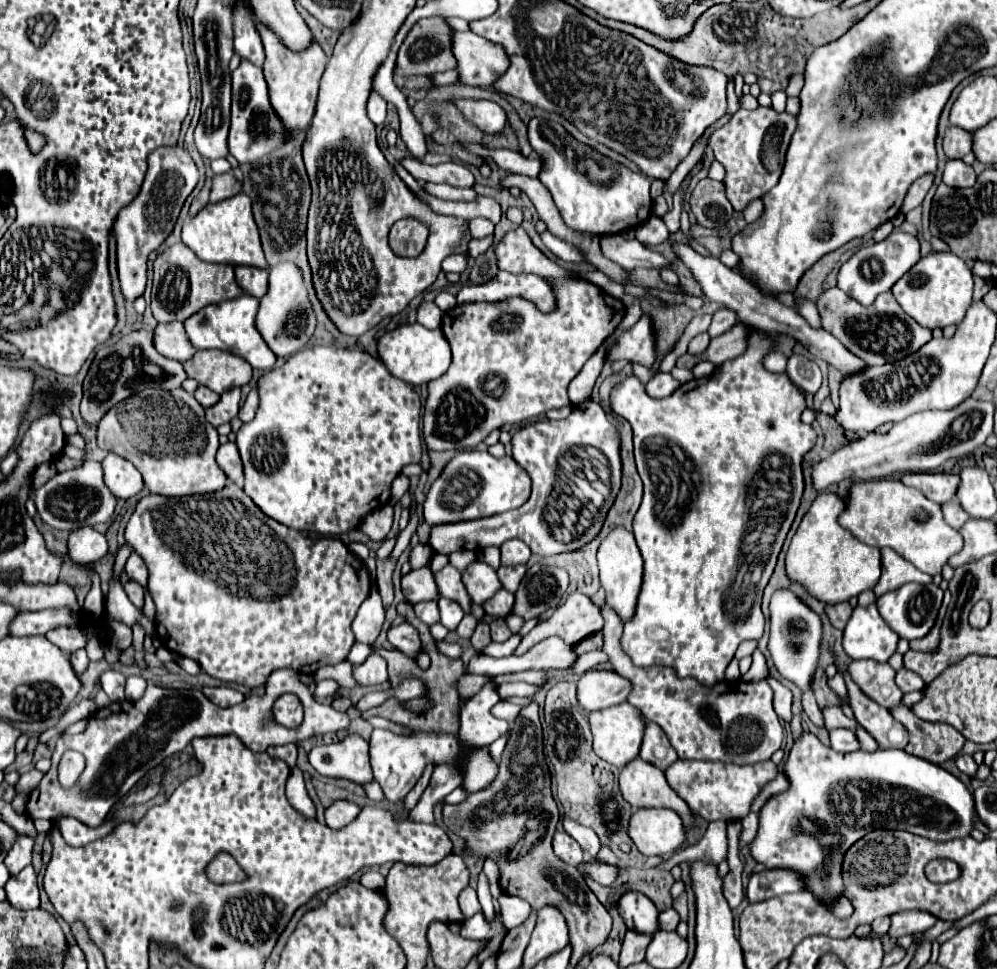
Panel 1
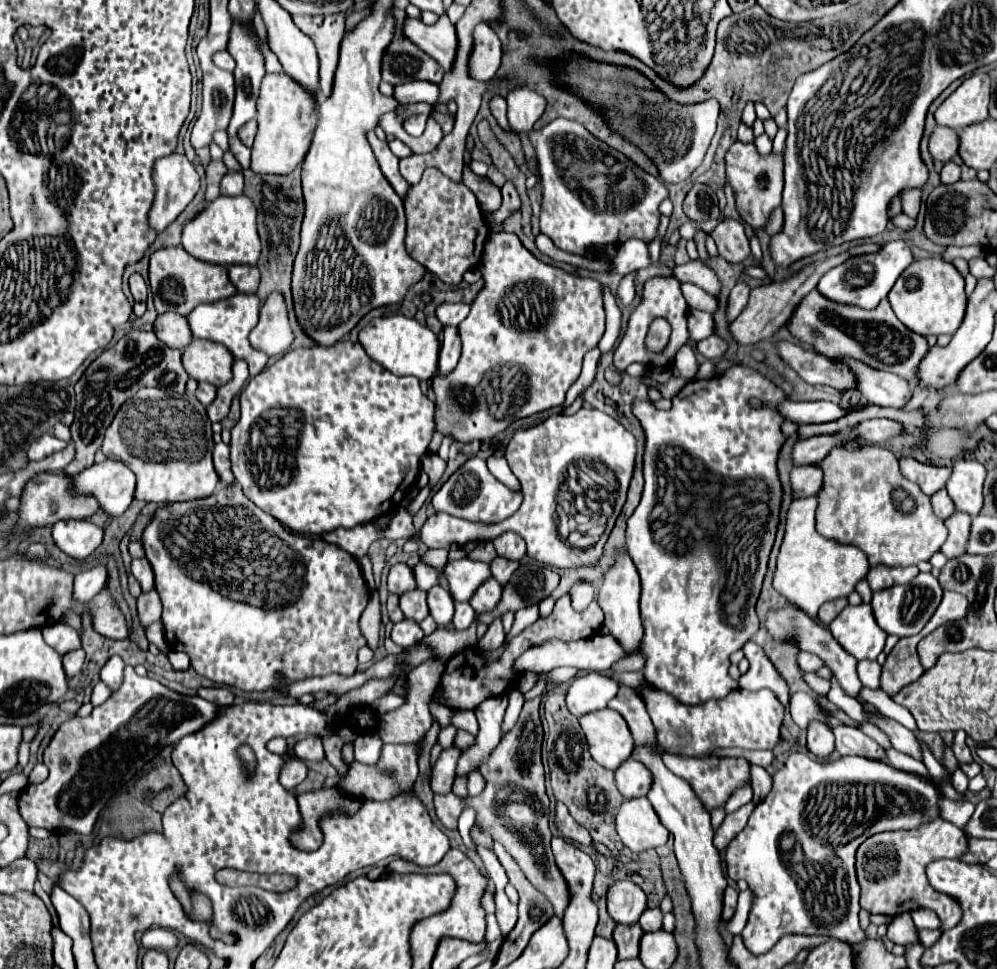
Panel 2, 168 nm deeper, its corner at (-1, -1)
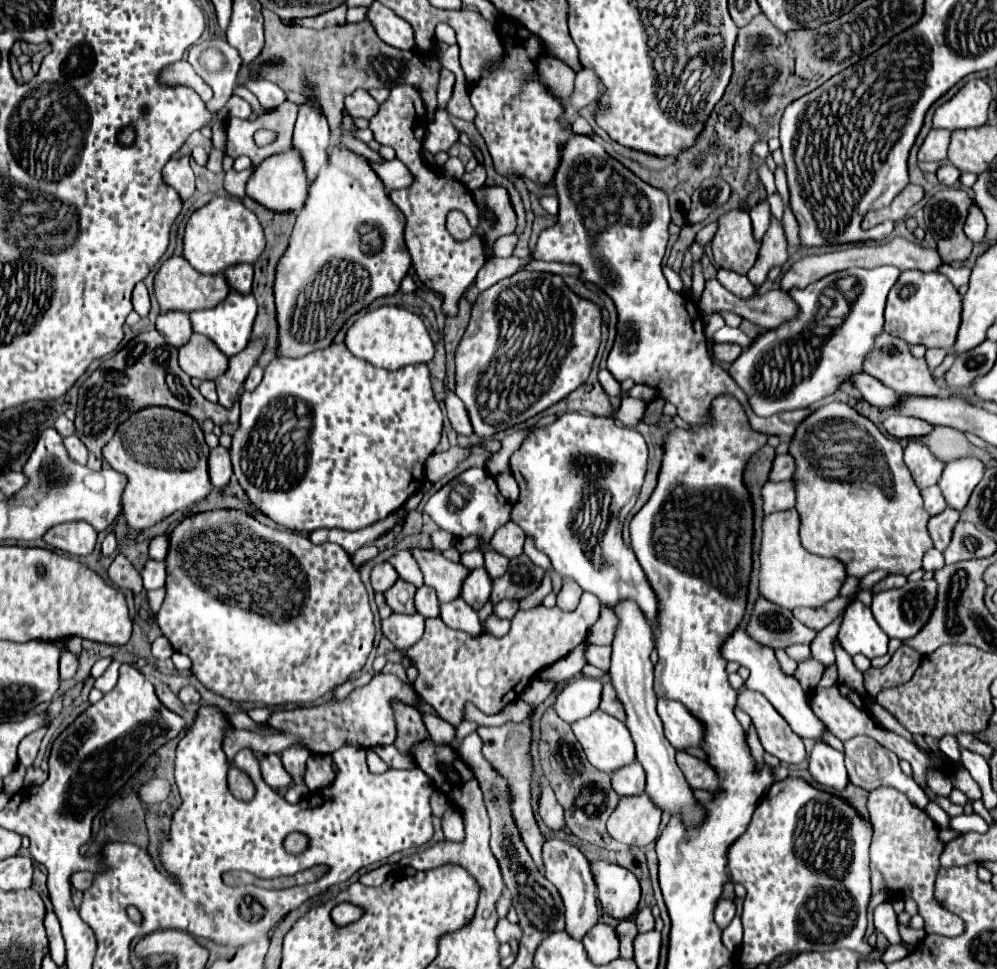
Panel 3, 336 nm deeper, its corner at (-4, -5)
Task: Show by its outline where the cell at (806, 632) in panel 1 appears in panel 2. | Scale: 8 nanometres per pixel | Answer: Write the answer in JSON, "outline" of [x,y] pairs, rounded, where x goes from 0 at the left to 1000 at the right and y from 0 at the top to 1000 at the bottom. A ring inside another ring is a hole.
{"outline":[[[813,745],[809,751],[809,774],[823,784],[831,784],[838,776],[836,755],[823,745]]]}

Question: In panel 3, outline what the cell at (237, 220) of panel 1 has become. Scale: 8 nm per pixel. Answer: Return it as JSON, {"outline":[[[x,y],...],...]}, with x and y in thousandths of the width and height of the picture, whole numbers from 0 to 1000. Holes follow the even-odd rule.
{"outline":[[[219,202],[197,217],[185,239],[185,260],[183,264],[203,283],[223,283],[233,272],[255,272],[265,258],[263,233],[253,217],[249,217],[237,204]]]}

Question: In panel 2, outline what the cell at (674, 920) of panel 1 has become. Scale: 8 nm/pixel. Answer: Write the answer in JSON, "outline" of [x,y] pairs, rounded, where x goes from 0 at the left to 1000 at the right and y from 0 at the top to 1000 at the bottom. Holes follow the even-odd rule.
{"outline":[[[649,937],[641,947],[641,956],[645,958],[645,962],[663,960],[663,949],[665,949],[665,943],[661,937]]]}

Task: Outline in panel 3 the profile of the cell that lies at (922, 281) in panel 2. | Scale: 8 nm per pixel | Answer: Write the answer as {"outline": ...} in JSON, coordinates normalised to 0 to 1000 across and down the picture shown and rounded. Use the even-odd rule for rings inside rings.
{"outline":[[[907,279],[891,303],[887,341],[899,345],[901,349],[907,349],[911,355],[927,355],[929,359],[939,357],[953,361],[959,353],[963,326],[965,305],[947,283],[943,283],[941,279],[939,281]]]}

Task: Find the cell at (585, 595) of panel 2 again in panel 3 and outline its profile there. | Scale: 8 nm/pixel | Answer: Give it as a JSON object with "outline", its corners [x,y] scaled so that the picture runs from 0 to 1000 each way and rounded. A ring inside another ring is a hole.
{"outline":[[[566,599],[566,605],[560,613],[560,625],[564,630],[578,630],[584,615],[584,607],[576,599]]]}

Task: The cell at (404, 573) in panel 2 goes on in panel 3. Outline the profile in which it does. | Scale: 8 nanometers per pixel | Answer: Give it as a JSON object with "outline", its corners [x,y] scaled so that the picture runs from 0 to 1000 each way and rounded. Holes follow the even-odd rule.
{"outline":[[[391,580],[379,582],[373,588],[373,607],[375,607],[375,611],[387,611],[397,603],[399,596],[401,594],[397,592],[397,586]]]}

